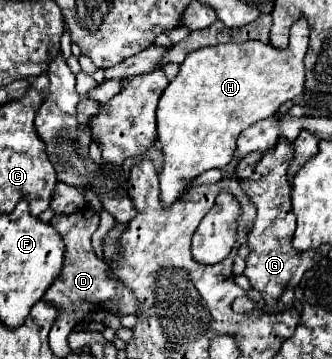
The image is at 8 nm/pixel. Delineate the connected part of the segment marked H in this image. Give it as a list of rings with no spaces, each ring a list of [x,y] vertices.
[[[299,19],[291,27],[291,41],[287,49],[275,49],[271,43],[261,41],[245,41],[245,43],[223,43],[213,47],[203,47],[185,57],[181,63],[179,75],[169,83],[163,91],[159,107],[157,107],[157,141],[163,151],[163,171],[159,173],[161,187],[161,203],[163,207],[171,207],[187,189],[189,181],[201,175],[207,169],[223,169],[231,163],[237,137],[241,131],[251,127],[253,123],[267,119],[277,113],[277,109],[303,93],[305,87],[305,67],[303,59],[309,45],[309,25],[305,19]]]

